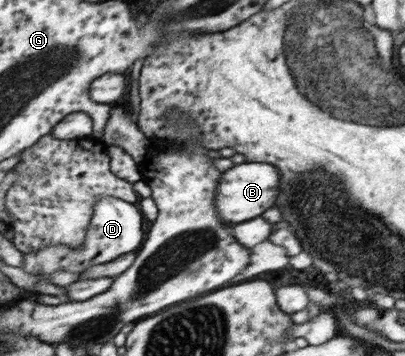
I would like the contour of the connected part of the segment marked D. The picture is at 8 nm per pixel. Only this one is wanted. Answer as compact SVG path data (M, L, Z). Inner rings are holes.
M104 196L96 204L95 215L92 217L91 227L88 229L84 247L68 247L68 245L54 245L52 248L24 254L22 269L33 275L47 277L55 271L67 270L72 273L84 272L94 265L107 264L126 253L137 251L142 241L146 239L146 223L138 203L132 204L114 196Z

